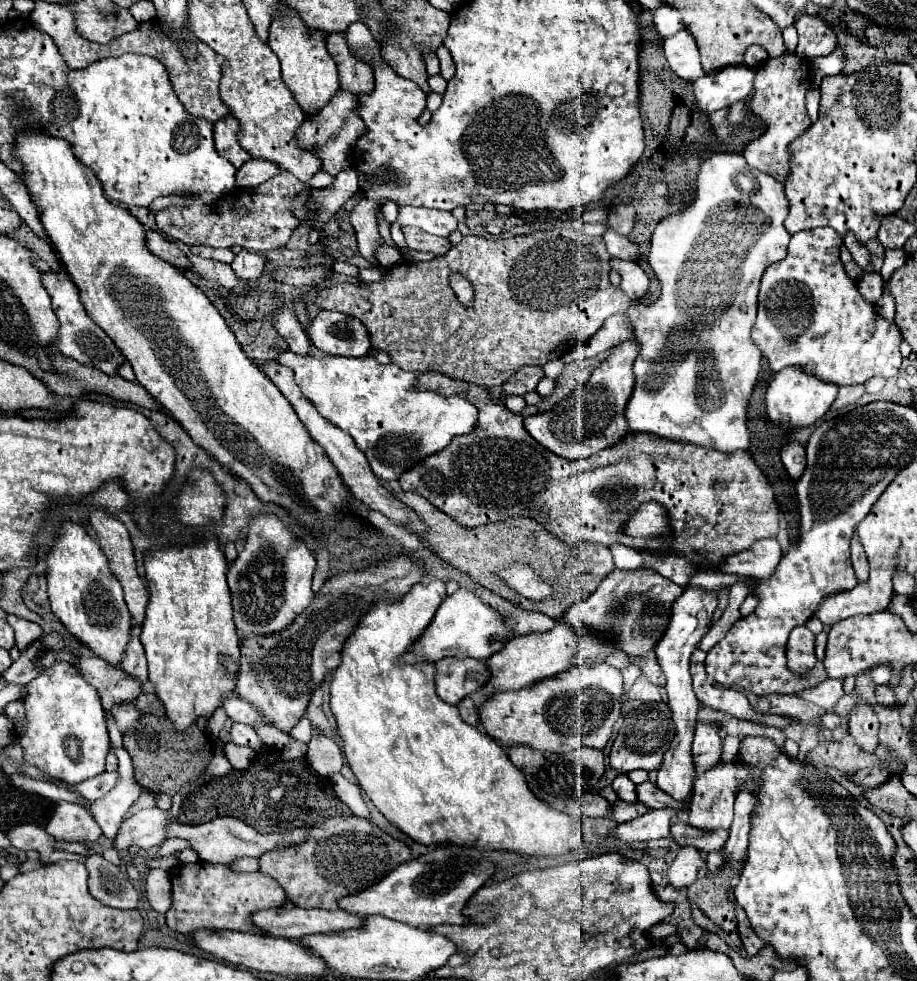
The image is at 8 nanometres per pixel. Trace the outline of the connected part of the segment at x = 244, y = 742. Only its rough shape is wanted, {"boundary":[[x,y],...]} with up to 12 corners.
{"boundary":[[233,724],[231,738],[237,746],[261,748],[255,728]]}

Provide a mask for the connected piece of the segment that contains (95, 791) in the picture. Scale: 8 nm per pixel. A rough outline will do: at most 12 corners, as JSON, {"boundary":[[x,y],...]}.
{"boundary":[[103,772],[83,784],[71,786],[95,800],[117,784],[117,772]]}

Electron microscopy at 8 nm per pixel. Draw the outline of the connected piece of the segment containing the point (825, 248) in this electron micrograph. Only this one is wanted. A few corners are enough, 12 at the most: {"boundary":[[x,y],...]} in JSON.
{"boundary":[[833,228],[791,236],[759,290],[771,370],[835,386],[901,368]]}

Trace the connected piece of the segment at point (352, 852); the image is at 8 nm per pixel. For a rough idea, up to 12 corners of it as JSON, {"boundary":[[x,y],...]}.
{"boundary":[[357,816],[265,852],[259,870],[293,906],[337,910],[409,846]]}

